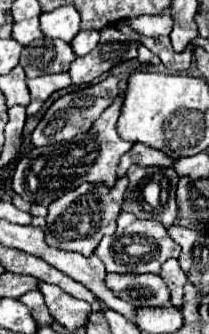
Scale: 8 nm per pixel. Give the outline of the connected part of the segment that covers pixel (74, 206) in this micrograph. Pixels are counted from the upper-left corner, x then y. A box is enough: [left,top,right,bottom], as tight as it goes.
[44,176,128,256]

